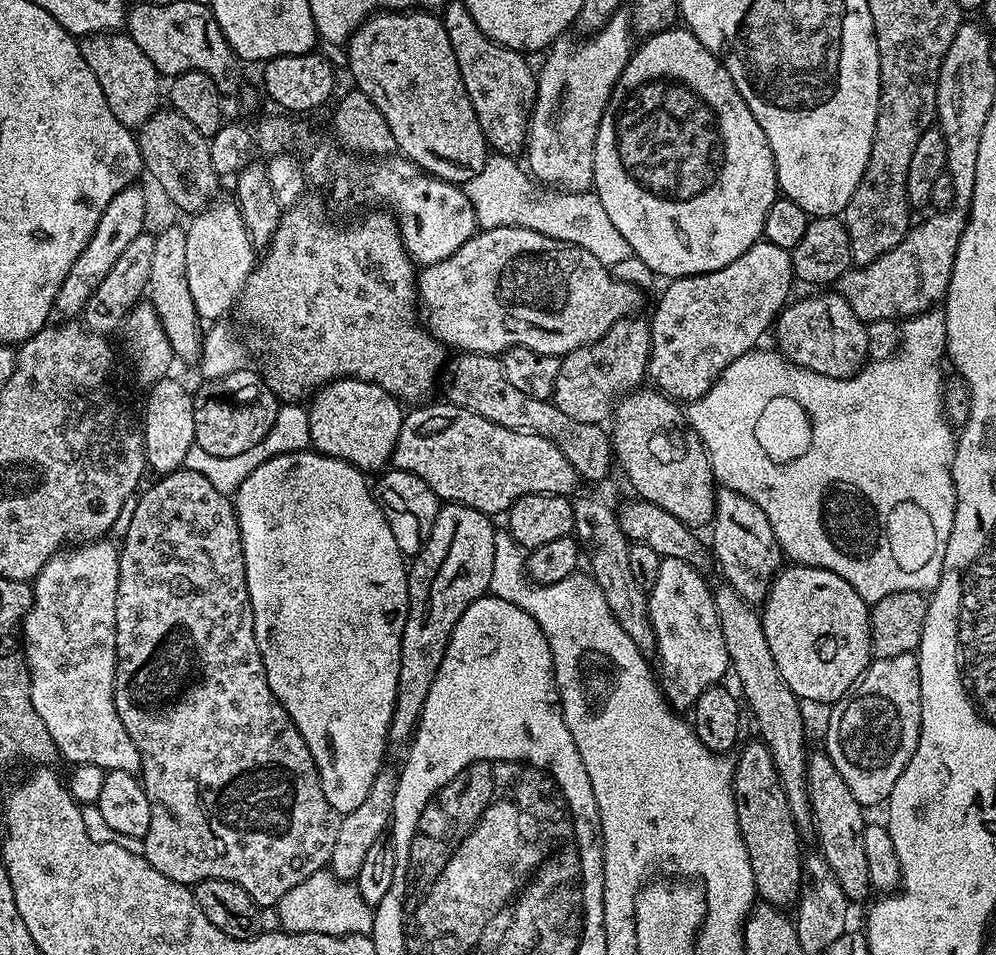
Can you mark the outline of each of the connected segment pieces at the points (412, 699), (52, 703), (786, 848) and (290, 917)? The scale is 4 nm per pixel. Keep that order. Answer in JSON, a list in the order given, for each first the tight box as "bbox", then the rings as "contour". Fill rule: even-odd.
[{"bbox":[388,503,498,745],"contour":[[[445,503],[434,518],[430,538],[426,538],[422,550],[411,561],[398,690],[388,727],[388,739],[393,745],[403,740],[404,743],[411,741],[458,618],[462,618],[464,611],[488,592],[490,574],[494,574],[494,542],[498,531],[492,520],[489,513],[479,512],[465,504]]]},{"bbox":[22,538,140,774],"contour":[[[101,538],[81,543],[79,546],[69,547],[67,550],[57,552],[55,556],[51,556],[46,562],[46,566],[42,566],[42,570],[38,575],[36,575],[36,579],[31,581],[30,584],[32,590],[32,605],[28,607],[28,612],[22,621],[22,651],[24,654],[24,662],[28,666],[30,702],[38,714],[38,718],[42,718],[42,723],[46,725],[46,730],[50,732],[50,738],[54,740],[54,746],[56,747],[57,753],[59,753],[61,757],[65,756],[72,766],[89,764],[90,766],[100,767],[105,770],[126,770],[127,772],[136,774],[140,771],[140,751],[136,749],[134,742],[130,742],[130,734],[126,734],[126,726],[122,726],[122,718],[118,718],[118,710],[116,709],[116,595],[118,594],[118,574],[120,573],[120,549],[115,543],[112,545],[110,541],[111,539]]]},{"bbox":[732,738,802,909],"contour":[[[753,738],[745,746],[744,753],[735,757],[732,789],[738,810],[738,830],[742,830],[742,842],[746,842],[746,854],[750,854],[750,870],[754,870],[757,897],[775,908],[787,909],[795,905],[800,894],[802,832],[792,821],[792,811],[786,802],[770,750],[759,739]]]},{"bbox":[274,870,374,936],"contour":[[[331,870],[310,874],[306,882],[298,882],[294,890],[286,890],[274,905],[280,919],[279,927],[286,932],[313,932],[331,936],[371,936],[374,926],[374,908],[367,904],[355,883],[340,880]]]}]

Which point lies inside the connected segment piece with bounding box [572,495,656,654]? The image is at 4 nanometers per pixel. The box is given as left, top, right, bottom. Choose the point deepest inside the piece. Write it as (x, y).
(596, 526)

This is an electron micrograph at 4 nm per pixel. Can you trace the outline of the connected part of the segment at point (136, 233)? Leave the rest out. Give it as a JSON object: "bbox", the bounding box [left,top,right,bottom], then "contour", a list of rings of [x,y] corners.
{"bbox":[55,183,148,318],"contour":[[[134,183],[126,190],[118,190],[118,194],[110,198],[110,206],[102,210],[102,218],[98,218],[98,226],[94,226],[94,234],[90,242],[86,242],[86,250],[82,250],[82,254],[74,258],[74,266],[70,266],[70,274],[62,278],[62,286],[58,286],[56,295],[55,311],[61,312],[64,318],[76,318],[83,313],[86,302],[90,302],[90,294],[98,290],[102,278],[110,274],[114,262],[118,262],[126,246],[130,246],[134,238],[145,235],[144,219],[148,216],[148,196],[140,187],[139,183]]]}

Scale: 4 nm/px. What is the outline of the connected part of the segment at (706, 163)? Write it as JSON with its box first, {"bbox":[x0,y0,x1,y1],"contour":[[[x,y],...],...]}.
{"bbox":[592,26,778,278],"contour":[[[673,26],[664,32],[656,32],[653,36],[641,39],[629,55],[622,74],[616,79],[614,90],[608,99],[606,110],[602,114],[602,122],[598,126],[598,134],[594,142],[594,162],[592,163],[592,188],[602,200],[610,222],[626,241],[631,255],[641,260],[652,272],[667,278],[681,276],[697,276],[714,270],[722,270],[722,266],[730,266],[734,258],[742,258],[750,246],[761,243],[766,222],[766,210],[778,198],[776,183],[776,167],[774,154],[770,150],[770,142],[766,142],[766,134],[762,134],[762,126],[758,126],[758,118],[746,106],[742,94],[734,86],[730,74],[720,64],[720,57],[715,56],[687,27]]]}

